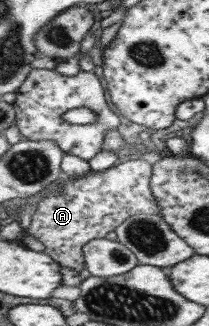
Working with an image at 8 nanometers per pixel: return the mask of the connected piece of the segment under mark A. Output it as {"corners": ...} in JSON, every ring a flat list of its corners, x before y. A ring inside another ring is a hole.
{"corners":[[133,157,108,170,89,170,82,177,68,180,60,184,63,186,60,192,52,192,36,204,26,234,40,240,45,251,62,266,80,272,86,268,84,250,91,240,106,238,134,214,162,215,162,207,150,186,153,172,154,159,147,161]]}

